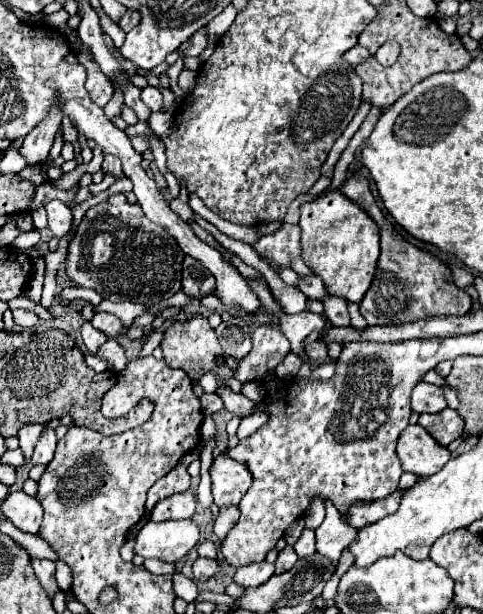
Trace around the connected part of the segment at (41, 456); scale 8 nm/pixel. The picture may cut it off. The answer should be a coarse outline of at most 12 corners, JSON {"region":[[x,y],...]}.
{"region":[[46,423],[32,463],[48,465],[56,451],[56,423]]}

